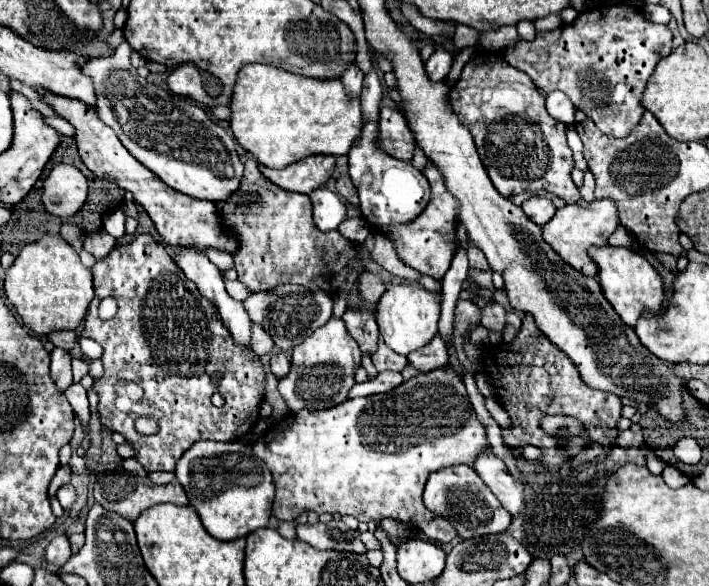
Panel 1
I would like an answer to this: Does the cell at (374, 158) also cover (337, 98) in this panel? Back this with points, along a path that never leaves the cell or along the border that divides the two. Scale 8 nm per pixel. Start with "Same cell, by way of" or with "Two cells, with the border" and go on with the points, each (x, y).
Two cells, with the border (348, 155), (362, 132), (363, 117), (360, 99)

